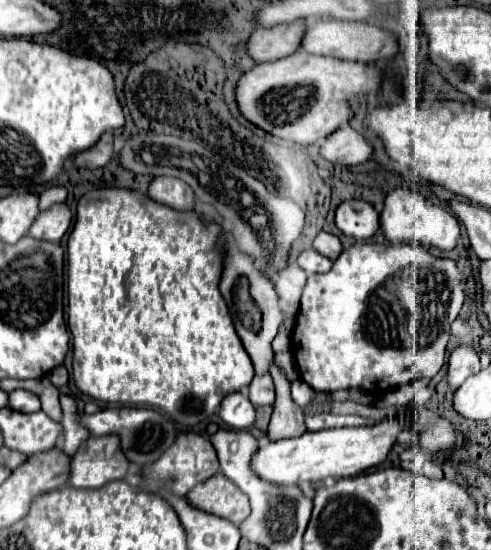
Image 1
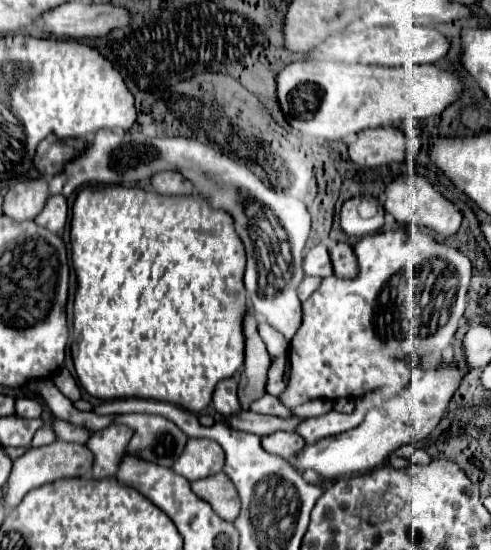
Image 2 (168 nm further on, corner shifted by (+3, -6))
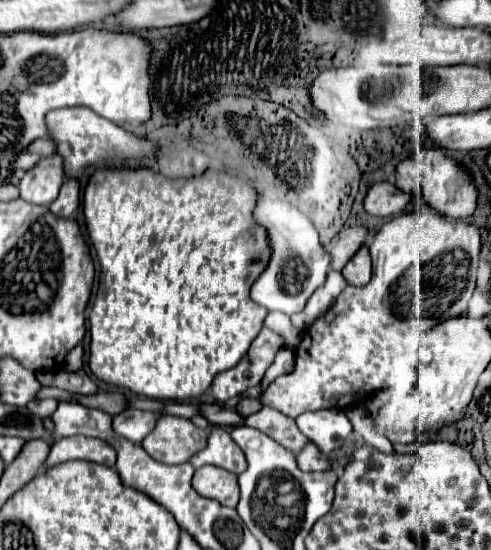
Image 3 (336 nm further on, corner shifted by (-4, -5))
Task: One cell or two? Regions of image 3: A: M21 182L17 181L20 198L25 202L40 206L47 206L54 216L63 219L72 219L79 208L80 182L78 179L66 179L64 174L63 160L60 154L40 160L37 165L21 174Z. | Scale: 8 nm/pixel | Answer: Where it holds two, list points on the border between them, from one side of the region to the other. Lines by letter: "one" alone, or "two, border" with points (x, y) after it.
A: two, border (65, 178), (62, 181), (56, 198), (47, 206)

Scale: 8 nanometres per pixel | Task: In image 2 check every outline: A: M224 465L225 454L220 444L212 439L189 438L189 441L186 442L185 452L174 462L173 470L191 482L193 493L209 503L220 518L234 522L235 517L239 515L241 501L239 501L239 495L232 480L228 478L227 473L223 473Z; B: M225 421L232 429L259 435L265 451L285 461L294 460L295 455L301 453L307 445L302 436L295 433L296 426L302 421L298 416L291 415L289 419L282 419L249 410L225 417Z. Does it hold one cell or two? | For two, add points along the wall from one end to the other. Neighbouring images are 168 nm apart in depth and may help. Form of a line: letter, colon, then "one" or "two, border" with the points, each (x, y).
A: two, border (222, 472), (218, 471), (191, 482)
B: two, border (294, 431), (277, 430), (260, 437)

